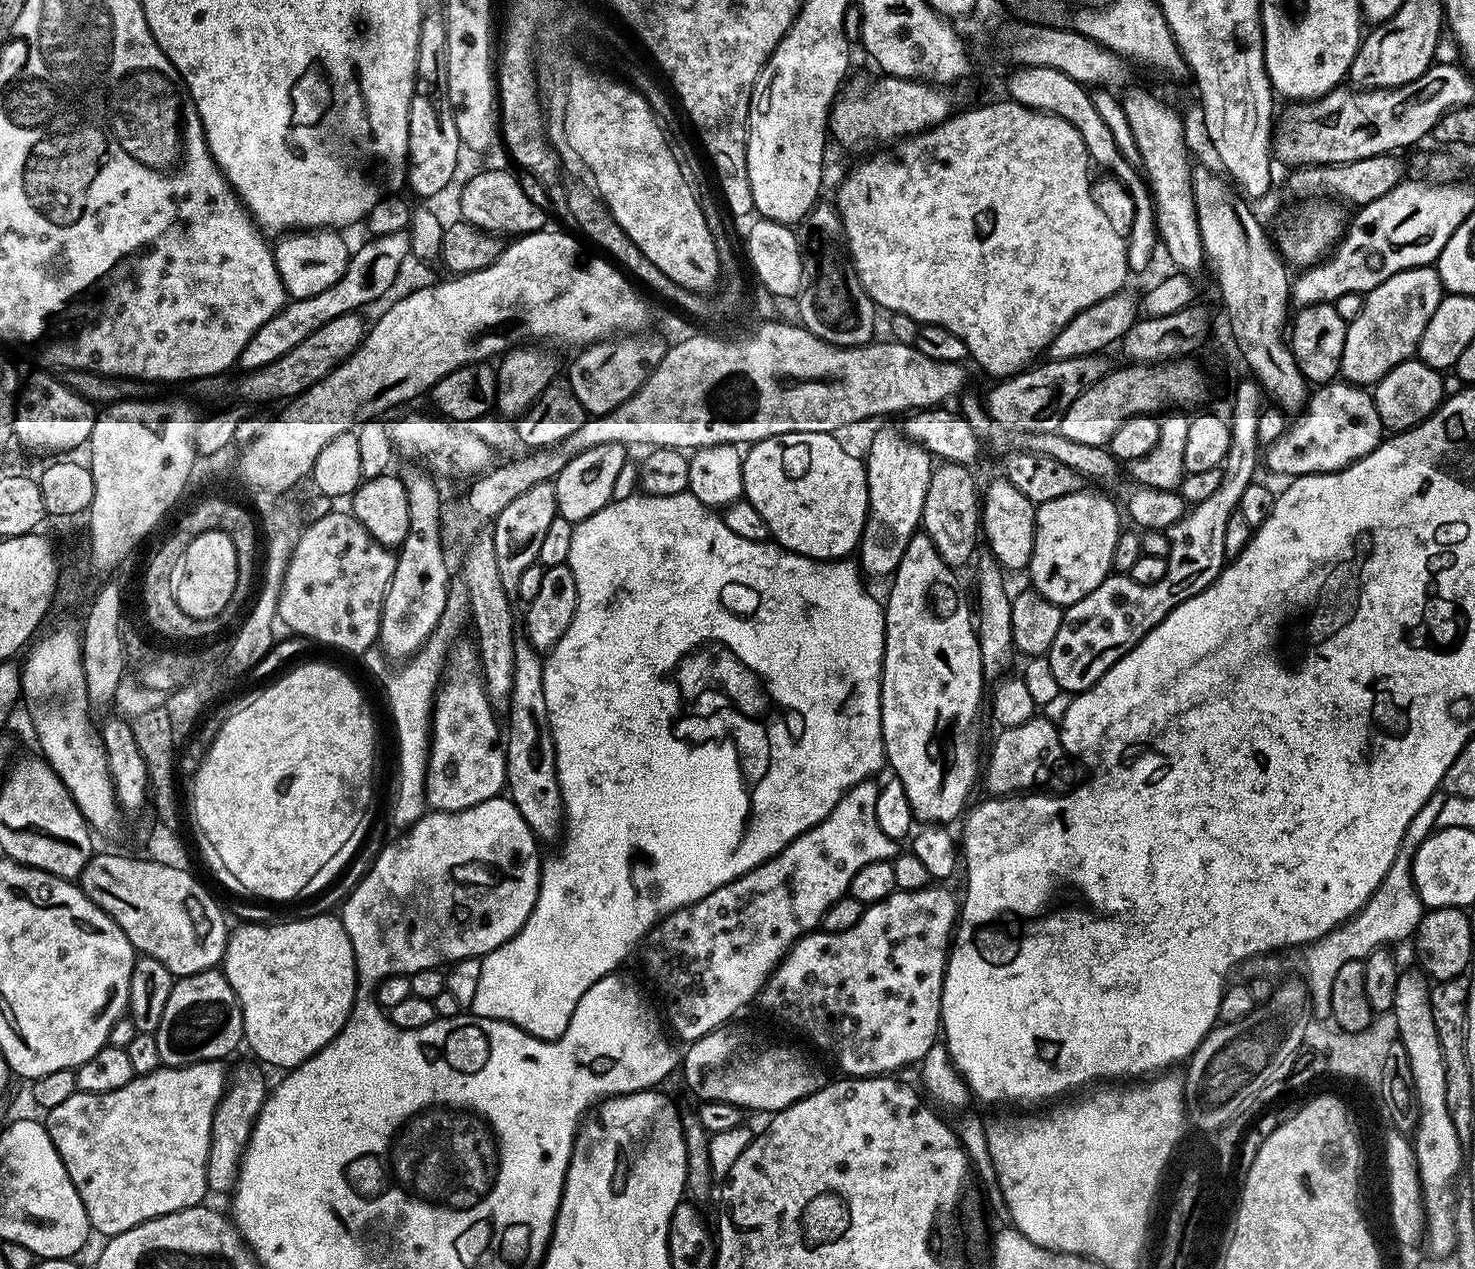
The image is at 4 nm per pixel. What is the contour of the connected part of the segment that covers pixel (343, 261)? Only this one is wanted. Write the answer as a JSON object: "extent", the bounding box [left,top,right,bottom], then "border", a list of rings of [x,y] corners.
{"extent":[272,228,350,299],"border":[[[309,228],[292,230],[281,235],[274,244],[272,257],[278,270],[278,278],[282,278],[285,293],[291,299],[314,298],[314,294],[322,294],[322,290],[330,290],[342,274],[346,274],[350,247],[343,240],[339,231],[331,228]]]}

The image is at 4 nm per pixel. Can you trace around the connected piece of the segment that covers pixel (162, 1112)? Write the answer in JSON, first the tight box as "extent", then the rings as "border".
{"extent":[46,1060,230,1237],"border":[[[207,1060],[197,1064],[187,1064],[181,1068],[161,1066],[145,1076],[133,1076],[130,1082],[126,1082],[126,1086],[118,1090],[110,1090],[110,1094],[90,1094],[77,1090],[73,1096],[66,1098],[66,1102],[47,1109],[46,1127],[50,1134],[50,1142],[54,1142],[56,1153],[60,1155],[66,1166],[66,1174],[70,1174],[70,1182],[74,1182],[74,1190],[78,1190],[78,1198],[82,1198],[82,1206],[88,1215],[89,1225],[95,1231],[97,1228],[102,1234],[101,1237],[117,1236],[147,1220],[174,1214],[178,1210],[195,1208],[205,1203],[204,1196],[209,1195],[206,1182],[206,1158],[210,1150],[214,1110],[220,1099],[224,1097],[224,1089],[230,1079],[226,1068],[224,1072],[224,1066],[226,1066],[224,1060]]]}

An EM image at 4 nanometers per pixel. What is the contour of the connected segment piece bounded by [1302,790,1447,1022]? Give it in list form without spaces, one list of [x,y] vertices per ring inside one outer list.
[[[1438,790],[1430,796],[1426,804],[1418,810],[1418,814],[1411,820],[1406,828],[1406,834],[1399,844],[1398,854],[1391,863],[1386,877],[1379,883],[1378,889],[1363,906],[1363,910],[1357,912],[1346,923],[1341,924],[1322,938],[1305,947],[1302,958],[1304,966],[1304,981],[1308,988],[1309,1000],[1312,1003],[1312,1015],[1319,1020],[1329,1021],[1331,987],[1334,986],[1335,975],[1338,969],[1346,962],[1363,960],[1376,948],[1398,943],[1406,937],[1413,937],[1415,930],[1425,914],[1424,904],[1417,893],[1413,882],[1412,858],[1417,852],[1418,846],[1436,828],[1438,815],[1447,798],[1447,793]]]

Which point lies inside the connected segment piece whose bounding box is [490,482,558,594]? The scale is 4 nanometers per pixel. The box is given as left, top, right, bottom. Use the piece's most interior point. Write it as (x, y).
(518, 532)

